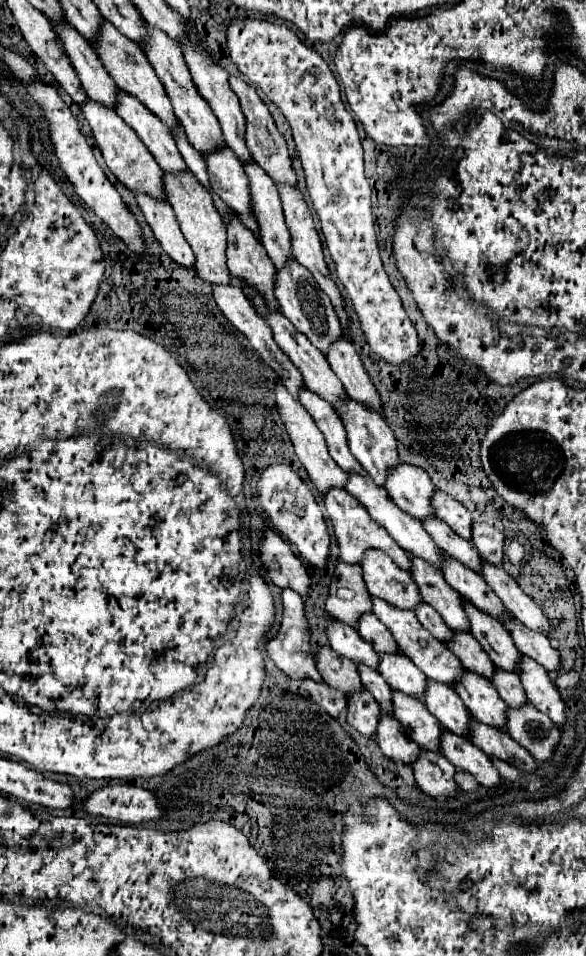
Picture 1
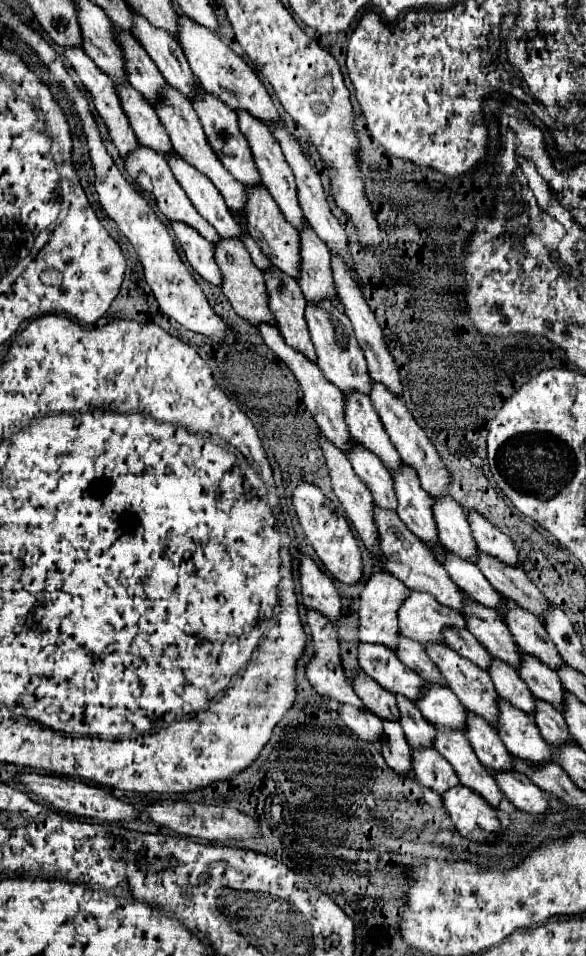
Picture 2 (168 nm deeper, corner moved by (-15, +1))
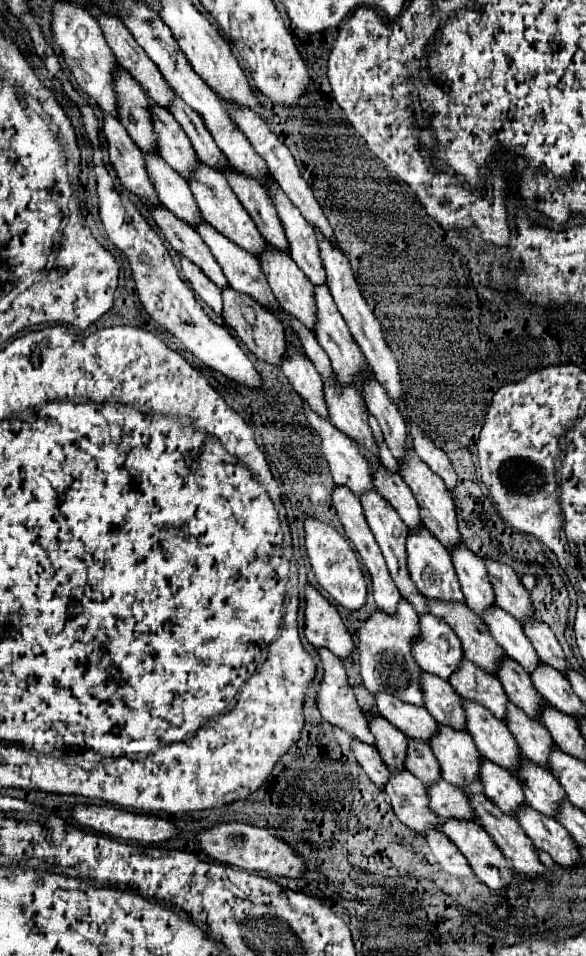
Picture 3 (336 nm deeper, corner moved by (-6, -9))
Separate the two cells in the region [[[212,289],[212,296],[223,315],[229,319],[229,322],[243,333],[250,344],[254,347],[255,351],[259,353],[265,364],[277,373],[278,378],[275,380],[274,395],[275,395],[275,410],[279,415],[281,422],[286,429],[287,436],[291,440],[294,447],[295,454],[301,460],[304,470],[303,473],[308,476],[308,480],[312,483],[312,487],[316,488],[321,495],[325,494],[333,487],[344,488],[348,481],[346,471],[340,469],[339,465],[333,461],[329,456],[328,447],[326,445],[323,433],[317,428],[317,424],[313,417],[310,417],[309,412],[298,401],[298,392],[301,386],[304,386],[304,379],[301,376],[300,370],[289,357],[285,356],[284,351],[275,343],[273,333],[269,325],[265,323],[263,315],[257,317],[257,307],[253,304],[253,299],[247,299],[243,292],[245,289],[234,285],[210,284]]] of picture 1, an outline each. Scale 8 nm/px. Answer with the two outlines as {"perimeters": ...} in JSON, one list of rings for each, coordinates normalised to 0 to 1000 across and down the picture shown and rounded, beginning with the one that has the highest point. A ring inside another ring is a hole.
{"perimeters":[[[[358,297],[362,302],[362,310],[367,317],[370,317],[374,323],[377,323],[381,329],[391,334],[391,337],[408,344],[410,348],[415,348],[427,360],[433,363],[435,367],[442,369],[447,377],[452,377],[452,381],[459,382],[459,385],[466,386],[468,390],[473,390],[478,399],[483,400],[486,406],[493,408],[493,411],[502,416],[509,416],[509,410],[512,410],[514,404],[519,404],[519,396],[514,393],[512,387],[507,387],[507,383],[500,382],[500,379],[493,377],[493,373],[486,372],[485,367],[469,359],[466,355],[466,348],[459,340],[452,338],[449,329],[439,332],[439,321],[432,318],[432,313],[422,313],[415,305],[418,302],[399,298],[379,298],[379,297]]],[[[471,395],[468,403],[469,429],[476,434],[480,441],[488,449],[490,456],[497,460],[503,475],[514,481],[519,492],[517,495],[526,498],[526,502],[532,505],[532,509],[539,510],[548,518],[555,517],[568,509],[587,510],[594,503],[590,493],[580,491],[578,486],[561,477],[560,468],[556,465],[551,453],[541,448],[541,444],[527,431],[502,416],[478,395]]]]}

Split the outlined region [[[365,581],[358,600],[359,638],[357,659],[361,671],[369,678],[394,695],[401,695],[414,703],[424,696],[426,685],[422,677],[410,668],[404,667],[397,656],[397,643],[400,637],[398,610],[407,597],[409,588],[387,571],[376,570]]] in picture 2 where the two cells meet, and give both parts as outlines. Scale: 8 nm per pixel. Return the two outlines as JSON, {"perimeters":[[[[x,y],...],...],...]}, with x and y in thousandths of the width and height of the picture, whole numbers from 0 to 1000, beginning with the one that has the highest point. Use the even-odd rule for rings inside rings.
{"perimeters":[[[[642,596],[630,604],[611,628],[613,667],[616,673],[655,675],[677,683],[679,666],[684,664],[679,638],[698,624],[698,615],[660,597]]],[[[616,673],[609,678],[616,702],[672,727],[684,727],[706,735],[724,728],[727,717],[720,708],[689,698],[677,683],[648,674]]]]}

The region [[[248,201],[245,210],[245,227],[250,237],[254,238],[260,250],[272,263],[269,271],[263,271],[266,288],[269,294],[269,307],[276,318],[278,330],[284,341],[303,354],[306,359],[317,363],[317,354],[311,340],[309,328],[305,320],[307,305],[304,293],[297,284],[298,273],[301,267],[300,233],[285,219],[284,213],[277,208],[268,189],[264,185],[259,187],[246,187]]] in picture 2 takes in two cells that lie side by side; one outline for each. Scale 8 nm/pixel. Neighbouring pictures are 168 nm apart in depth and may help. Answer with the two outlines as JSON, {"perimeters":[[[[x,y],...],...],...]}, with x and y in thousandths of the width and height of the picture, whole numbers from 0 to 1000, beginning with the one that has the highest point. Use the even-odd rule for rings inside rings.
{"perimeters":[[[[451,194],[442,196],[420,196],[423,210],[418,220],[418,237],[427,248],[433,249],[444,262],[464,275],[464,279],[485,285],[490,289],[507,293],[514,279],[512,244],[486,229],[485,223],[473,218],[457,198]]],[[[471,279],[449,283],[449,289],[459,308],[461,325],[471,333],[481,354],[495,364],[541,380],[541,370],[520,335],[524,316],[507,293]]]]}

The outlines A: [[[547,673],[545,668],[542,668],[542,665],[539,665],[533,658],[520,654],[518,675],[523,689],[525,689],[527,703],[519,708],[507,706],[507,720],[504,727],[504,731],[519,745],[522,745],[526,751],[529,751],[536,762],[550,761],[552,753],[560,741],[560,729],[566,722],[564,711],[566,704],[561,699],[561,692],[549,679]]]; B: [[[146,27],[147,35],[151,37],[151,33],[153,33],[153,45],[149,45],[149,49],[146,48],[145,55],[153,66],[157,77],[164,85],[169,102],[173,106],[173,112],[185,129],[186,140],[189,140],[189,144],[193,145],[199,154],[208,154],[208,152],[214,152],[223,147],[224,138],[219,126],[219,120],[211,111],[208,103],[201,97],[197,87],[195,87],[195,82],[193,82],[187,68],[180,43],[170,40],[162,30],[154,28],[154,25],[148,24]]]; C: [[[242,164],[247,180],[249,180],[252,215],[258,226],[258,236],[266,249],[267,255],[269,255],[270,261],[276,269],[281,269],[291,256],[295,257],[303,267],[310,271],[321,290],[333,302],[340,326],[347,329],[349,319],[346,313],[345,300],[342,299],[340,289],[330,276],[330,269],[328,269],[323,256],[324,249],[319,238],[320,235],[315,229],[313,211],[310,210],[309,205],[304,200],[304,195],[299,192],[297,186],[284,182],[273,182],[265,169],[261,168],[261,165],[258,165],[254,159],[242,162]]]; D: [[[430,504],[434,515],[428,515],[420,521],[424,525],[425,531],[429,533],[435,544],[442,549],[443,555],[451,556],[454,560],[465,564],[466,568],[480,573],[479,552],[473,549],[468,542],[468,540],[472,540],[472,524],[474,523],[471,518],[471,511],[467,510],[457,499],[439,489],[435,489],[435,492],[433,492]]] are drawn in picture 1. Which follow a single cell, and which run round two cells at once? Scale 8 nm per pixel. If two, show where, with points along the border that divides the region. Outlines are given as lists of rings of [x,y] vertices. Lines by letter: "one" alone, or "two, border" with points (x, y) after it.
A: two, border (527, 702), (541, 710), (560, 728)
B: one
C: two, border (275, 182), (274, 187), (278, 193), (284, 222), (290, 236), (292, 255)
D: two, border (434, 514), (458, 535), (467, 540)

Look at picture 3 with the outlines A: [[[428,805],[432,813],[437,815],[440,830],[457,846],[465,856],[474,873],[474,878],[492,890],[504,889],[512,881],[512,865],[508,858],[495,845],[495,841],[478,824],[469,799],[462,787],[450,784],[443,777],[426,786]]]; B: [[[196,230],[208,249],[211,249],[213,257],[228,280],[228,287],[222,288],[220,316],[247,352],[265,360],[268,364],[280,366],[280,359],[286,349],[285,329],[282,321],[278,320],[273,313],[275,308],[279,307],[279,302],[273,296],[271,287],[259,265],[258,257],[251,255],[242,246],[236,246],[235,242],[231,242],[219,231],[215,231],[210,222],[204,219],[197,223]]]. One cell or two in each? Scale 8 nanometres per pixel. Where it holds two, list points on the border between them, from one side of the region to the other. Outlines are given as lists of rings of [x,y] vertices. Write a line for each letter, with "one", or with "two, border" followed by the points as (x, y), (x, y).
A: two, border (474, 819), (449, 817), (439, 824)
B: two, border (228, 287), (230, 286), (251, 295), (272, 312)

